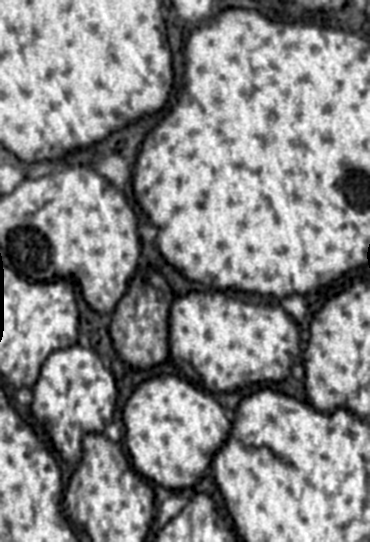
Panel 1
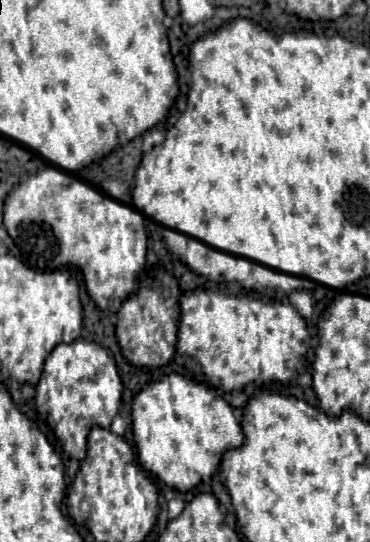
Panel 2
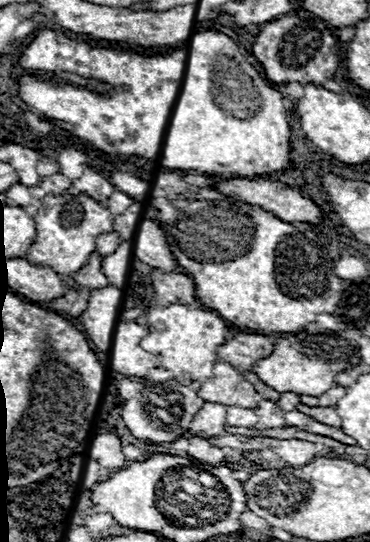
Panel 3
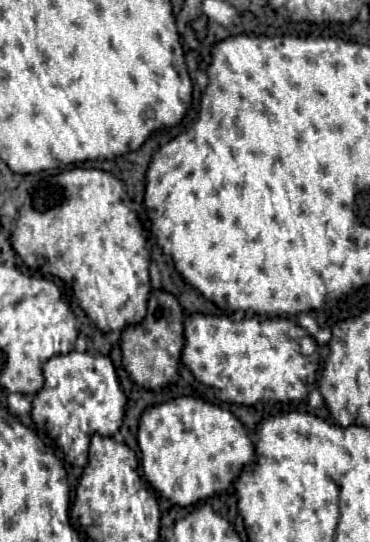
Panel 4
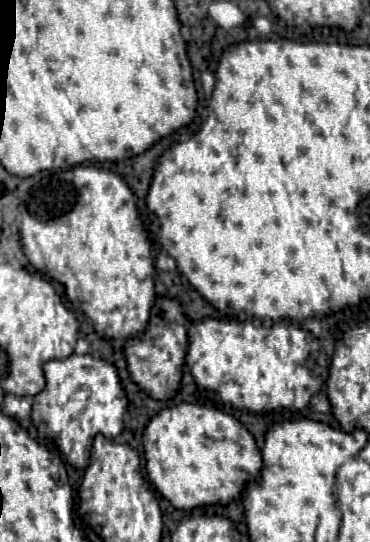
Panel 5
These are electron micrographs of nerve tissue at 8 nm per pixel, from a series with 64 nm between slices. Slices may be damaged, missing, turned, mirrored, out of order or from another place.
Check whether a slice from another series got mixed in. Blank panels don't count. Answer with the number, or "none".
3

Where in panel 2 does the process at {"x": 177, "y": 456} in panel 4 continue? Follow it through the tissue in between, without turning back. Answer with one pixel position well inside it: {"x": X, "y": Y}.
{"x": 180, "y": 429}

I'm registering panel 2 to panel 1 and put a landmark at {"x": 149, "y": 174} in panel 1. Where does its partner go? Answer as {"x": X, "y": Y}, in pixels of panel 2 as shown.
{"x": 145, "y": 183}

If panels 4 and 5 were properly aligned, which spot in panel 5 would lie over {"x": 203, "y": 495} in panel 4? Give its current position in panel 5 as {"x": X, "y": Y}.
{"x": 203, "y": 495}

